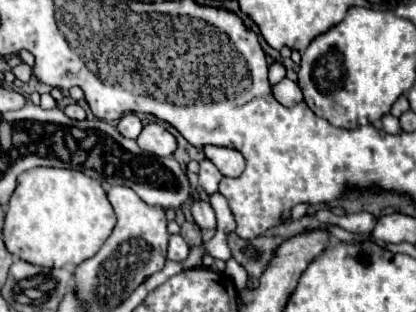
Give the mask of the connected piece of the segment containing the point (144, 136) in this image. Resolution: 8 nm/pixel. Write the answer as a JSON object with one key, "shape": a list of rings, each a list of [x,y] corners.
{"shape":[[[148,124],[136,138],[138,146],[156,156],[172,156],[178,148],[176,138],[160,124]]]}

